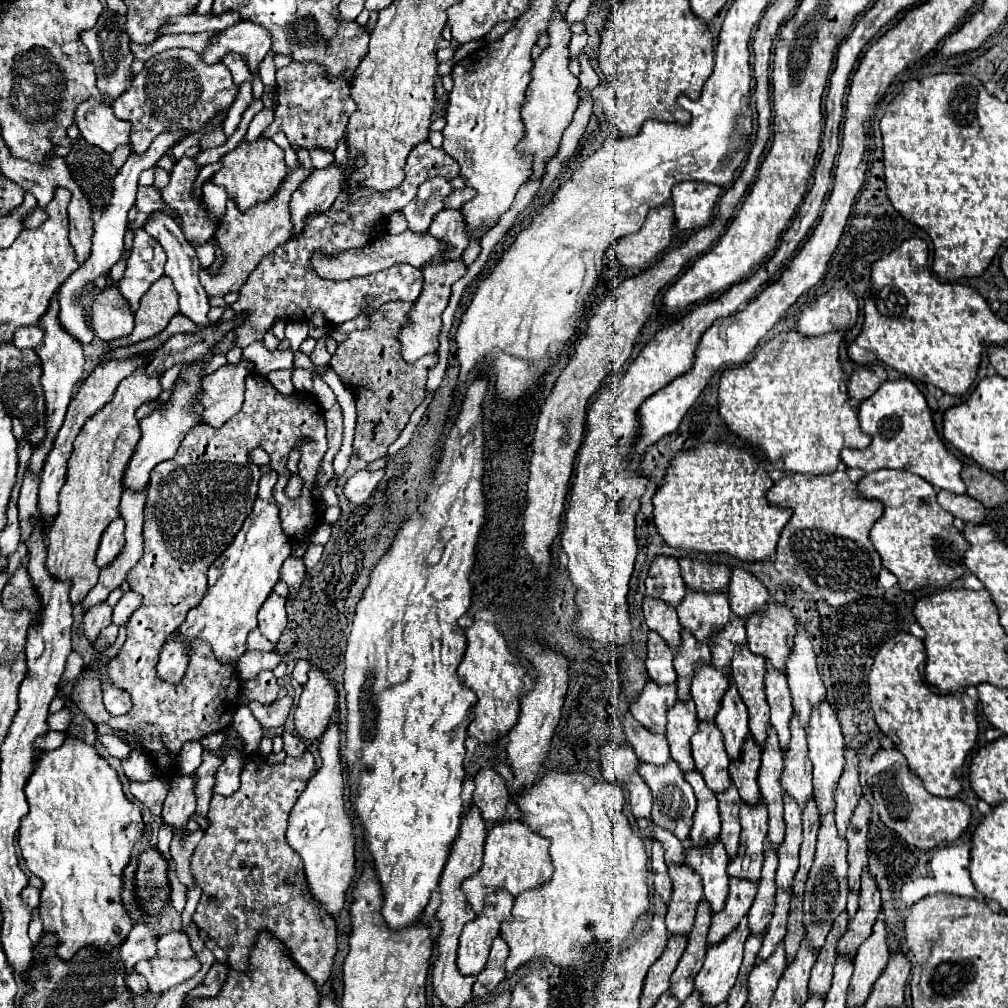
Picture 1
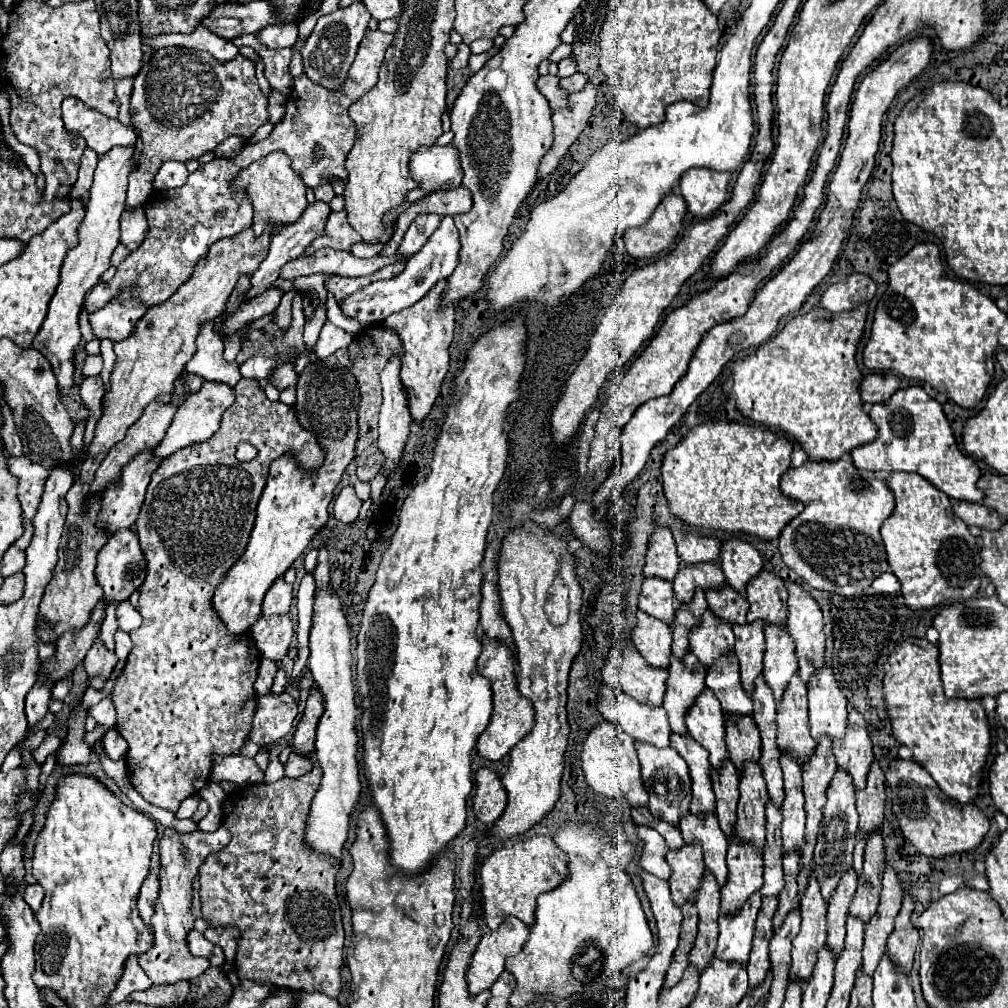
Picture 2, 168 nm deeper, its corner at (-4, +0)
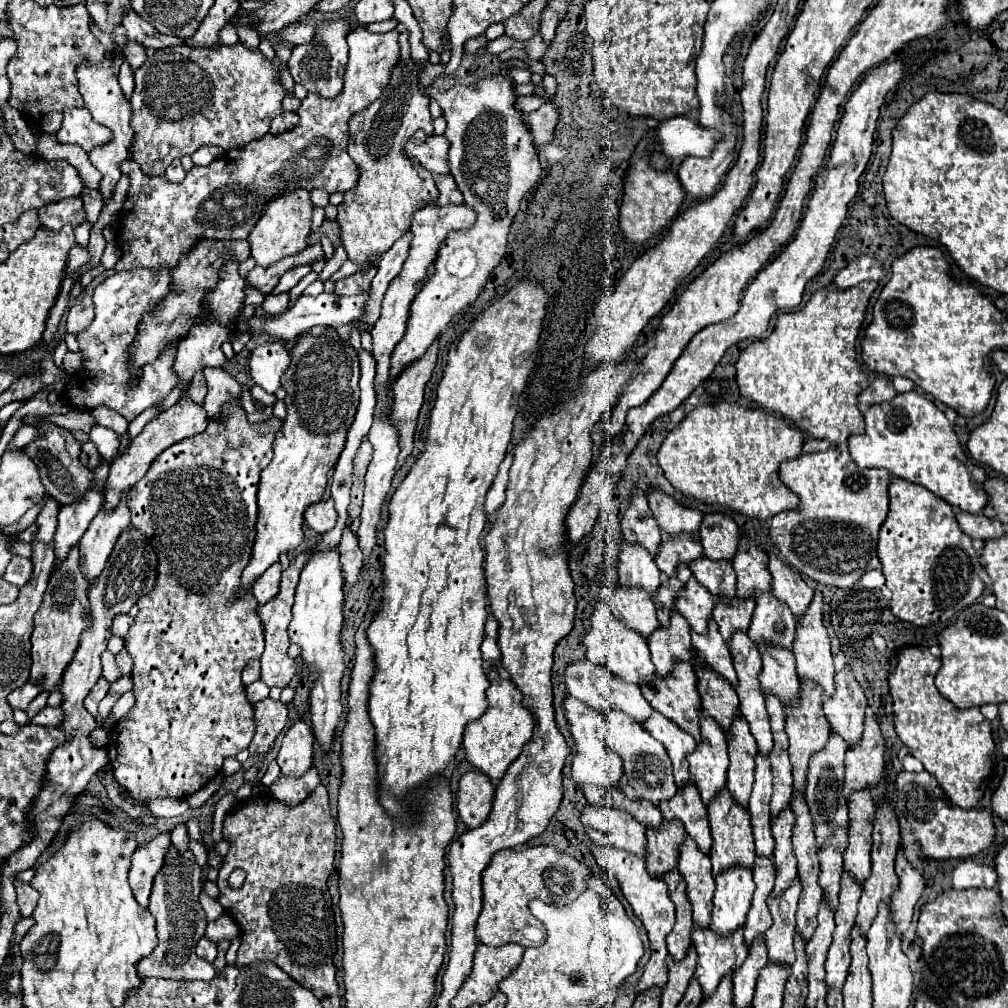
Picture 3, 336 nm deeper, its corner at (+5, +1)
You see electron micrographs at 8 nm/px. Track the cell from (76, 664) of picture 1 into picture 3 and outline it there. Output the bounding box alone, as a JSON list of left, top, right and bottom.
[27,690,49,720]

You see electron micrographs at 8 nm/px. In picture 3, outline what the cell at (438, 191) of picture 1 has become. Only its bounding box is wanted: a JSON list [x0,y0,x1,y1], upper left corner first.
[365,230,413,324]

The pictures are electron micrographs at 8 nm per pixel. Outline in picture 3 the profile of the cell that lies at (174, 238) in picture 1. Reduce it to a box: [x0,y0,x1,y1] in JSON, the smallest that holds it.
[203,368,241,420]

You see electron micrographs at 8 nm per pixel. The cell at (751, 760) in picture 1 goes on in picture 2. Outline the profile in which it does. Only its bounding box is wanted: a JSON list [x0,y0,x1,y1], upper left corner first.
[724,715,760,769]

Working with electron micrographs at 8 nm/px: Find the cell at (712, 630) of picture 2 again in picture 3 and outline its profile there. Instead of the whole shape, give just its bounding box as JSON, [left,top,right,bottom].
[675,578,715,636]

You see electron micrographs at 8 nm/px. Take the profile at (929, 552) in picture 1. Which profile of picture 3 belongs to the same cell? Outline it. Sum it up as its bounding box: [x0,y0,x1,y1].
[877,478,985,626]

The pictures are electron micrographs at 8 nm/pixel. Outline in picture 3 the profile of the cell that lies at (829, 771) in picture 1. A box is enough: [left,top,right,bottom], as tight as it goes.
[793,592,835,698]

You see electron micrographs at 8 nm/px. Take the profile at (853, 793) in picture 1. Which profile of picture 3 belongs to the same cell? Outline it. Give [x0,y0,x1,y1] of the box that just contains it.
[823,668,867,748]

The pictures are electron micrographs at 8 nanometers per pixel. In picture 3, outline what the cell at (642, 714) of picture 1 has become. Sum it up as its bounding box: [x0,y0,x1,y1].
[583,602,655,686]

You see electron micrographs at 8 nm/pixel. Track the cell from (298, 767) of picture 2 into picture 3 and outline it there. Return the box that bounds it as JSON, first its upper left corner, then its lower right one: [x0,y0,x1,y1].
[269,768,319,806]

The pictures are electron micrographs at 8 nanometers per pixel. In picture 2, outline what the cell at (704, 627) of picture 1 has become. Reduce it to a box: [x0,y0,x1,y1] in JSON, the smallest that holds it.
[674,563,724,601]

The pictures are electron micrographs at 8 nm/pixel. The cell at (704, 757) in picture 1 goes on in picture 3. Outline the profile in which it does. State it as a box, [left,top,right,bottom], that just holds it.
[641,662,703,742]

